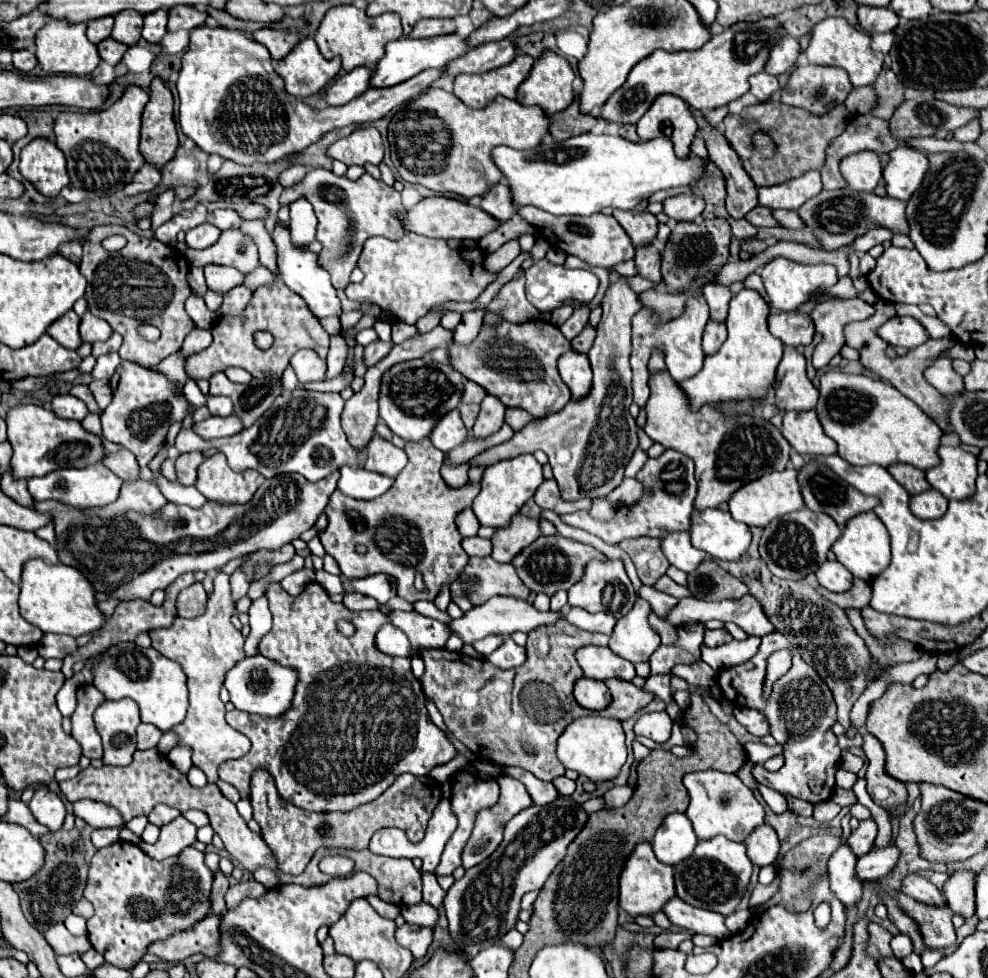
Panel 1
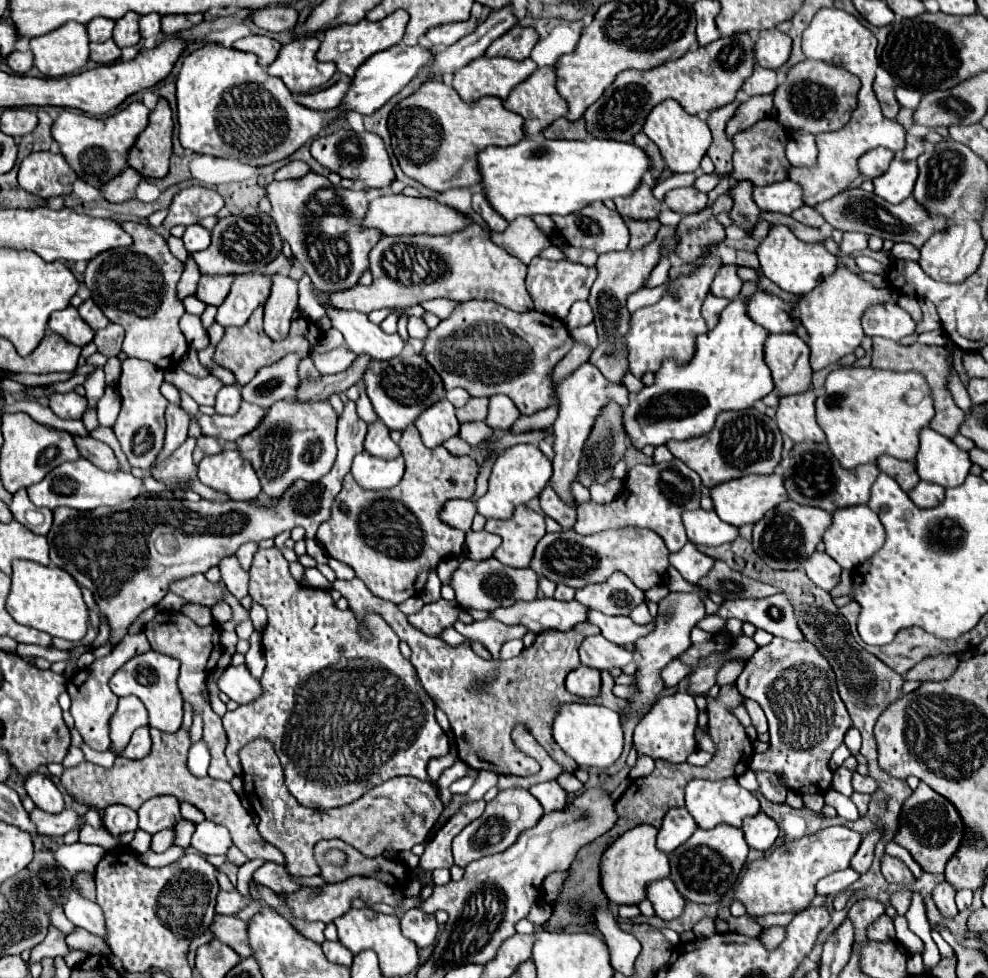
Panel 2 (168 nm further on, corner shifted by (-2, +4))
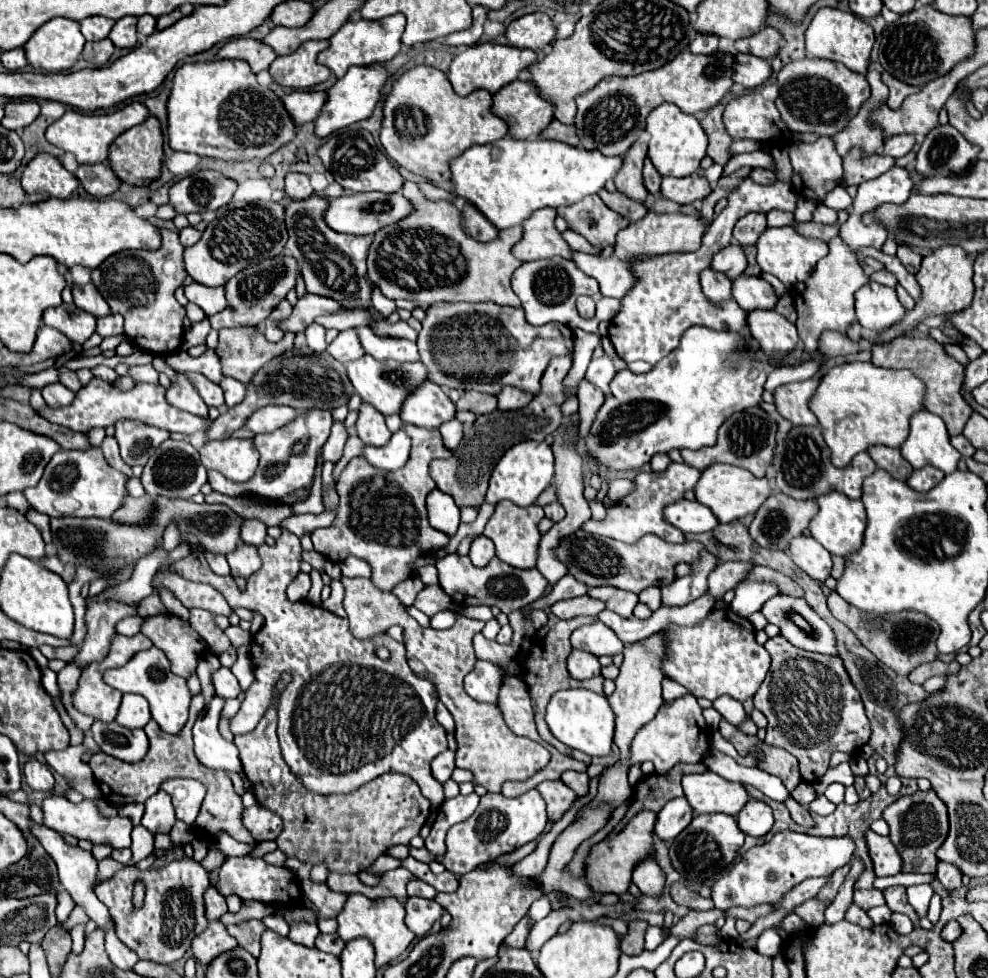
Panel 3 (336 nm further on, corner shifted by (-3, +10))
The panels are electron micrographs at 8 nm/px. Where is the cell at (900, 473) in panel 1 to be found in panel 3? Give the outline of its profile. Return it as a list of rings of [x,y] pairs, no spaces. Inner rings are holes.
[[[870,446],[868,454],[872,456],[872,460],[876,462],[878,468],[886,470],[888,474],[892,474],[898,480],[908,480],[908,476],[912,474],[912,466],[902,458],[898,448],[888,448],[888,446]]]

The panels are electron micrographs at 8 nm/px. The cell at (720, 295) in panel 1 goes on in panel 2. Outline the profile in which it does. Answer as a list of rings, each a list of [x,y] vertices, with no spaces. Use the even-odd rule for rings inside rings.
[[[729,264],[729,266],[721,266],[717,270],[717,276],[711,284],[711,294],[713,296],[721,296],[721,298],[727,298],[727,300],[733,300],[739,296],[739,290],[741,290],[741,280],[737,276],[737,266],[735,264]]]

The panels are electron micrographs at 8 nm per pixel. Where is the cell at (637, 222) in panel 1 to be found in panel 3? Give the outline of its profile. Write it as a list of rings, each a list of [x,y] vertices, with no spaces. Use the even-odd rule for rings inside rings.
[[[636,140],[634,146],[630,146],[630,150],[626,152],[626,156],[622,158],[622,168],[618,170],[614,182],[616,188],[630,196],[632,200],[646,200],[648,192],[642,184],[642,162],[646,158],[646,142],[644,140]]]

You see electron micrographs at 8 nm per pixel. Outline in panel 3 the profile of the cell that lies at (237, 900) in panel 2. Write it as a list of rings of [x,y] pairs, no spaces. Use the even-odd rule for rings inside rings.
[[[210,886],[204,892],[204,908],[206,908],[206,918],[208,920],[218,920],[222,914],[226,914],[226,898],[222,898],[222,894],[218,894],[218,890],[214,890],[214,886]]]

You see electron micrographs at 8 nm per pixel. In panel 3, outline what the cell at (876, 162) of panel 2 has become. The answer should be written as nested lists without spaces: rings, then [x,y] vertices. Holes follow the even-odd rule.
[[[894,136],[894,138],[888,138],[884,142],[884,154],[892,156],[892,158],[900,158],[900,156],[906,156],[916,144],[916,138],[914,136]]]

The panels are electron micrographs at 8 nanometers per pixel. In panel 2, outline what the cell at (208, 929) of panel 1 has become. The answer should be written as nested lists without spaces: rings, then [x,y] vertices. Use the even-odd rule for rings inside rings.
[[[217,914],[213,924],[209,926],[209,932],[213,934],[213,938],[217,938],[223,944],[227,944],[229,948],[233,948],[241,958],[247,958],[247,956],[251,956],[251,948],[247,944],[245,928],[247,928],[247,922],[235,918],[235,916]]]

